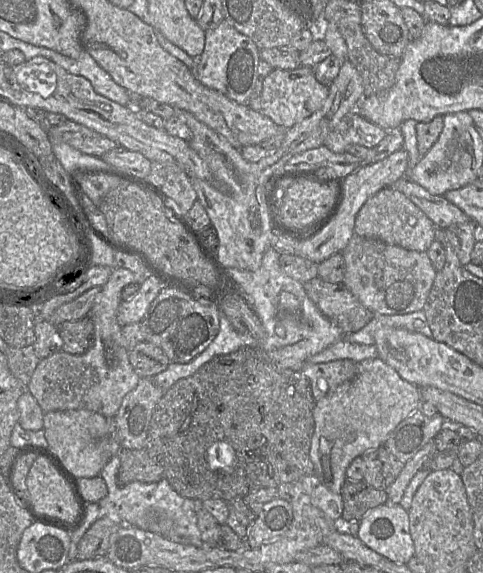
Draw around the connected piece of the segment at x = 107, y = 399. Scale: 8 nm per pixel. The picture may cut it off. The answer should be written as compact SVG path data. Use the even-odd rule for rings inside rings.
M114 268L88 315L95 327L95 339L91 348L81 355L60 351L40 360L27 390L44 413L87 409L114 419L123 398L140 380L129 361L129 351L124 346L122 337L123 326L117 320L117 311L122 302L121 293L128 284L141 285L147 276L135 274L126 268Z

